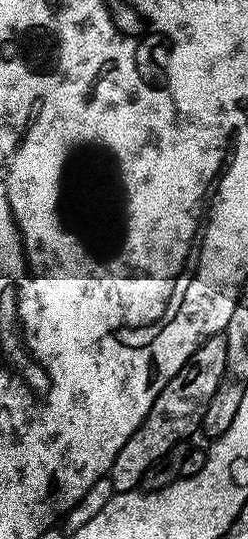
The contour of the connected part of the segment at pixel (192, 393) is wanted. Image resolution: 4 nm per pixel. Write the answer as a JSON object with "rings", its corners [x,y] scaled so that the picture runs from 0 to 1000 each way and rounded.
{"rings":[[[871,618],[786,649],[673,718],[657,718],[544,807],[528,807],[528,814],[472,835],[464,859],[431,879],[460,913],[540,913],[601,868],[665,850],[690,831],[806,798],[835,748],[851,748],[851,733],[867,733],[867,718],[883,718],[883,703],[899,703],[899,681],[915,681],[915,629],[903,618]]]}

